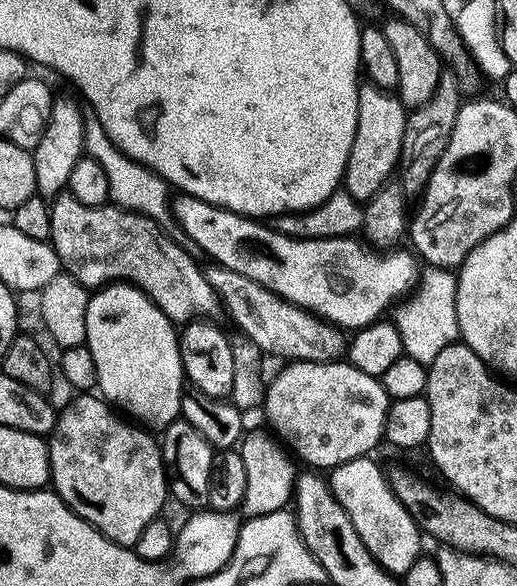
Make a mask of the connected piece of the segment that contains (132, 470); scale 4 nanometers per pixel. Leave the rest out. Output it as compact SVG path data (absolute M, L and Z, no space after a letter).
M79 395L75 398L67 410L59 413L59 422L49 438L54 492L75 514L108 537L114 545L134 547L141 535L145 535L145 527L160 520L162 513L159 512L166 507L167 497L169 501L168 462L160 442L156 438L154 441L151 438L154 436L146 428L120 416L102 396Z

